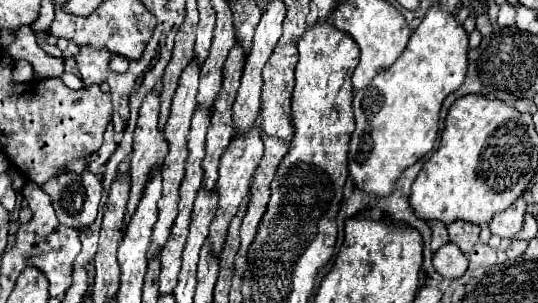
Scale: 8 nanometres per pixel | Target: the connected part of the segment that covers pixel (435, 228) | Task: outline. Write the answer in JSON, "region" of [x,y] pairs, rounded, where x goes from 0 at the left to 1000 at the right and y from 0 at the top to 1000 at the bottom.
{"region":[[[799,733],[796,746],[803,752],[803,832],[810,832],[818,812],[833,799],[833,766],[829,766],[829,746],[814,733]]]}

